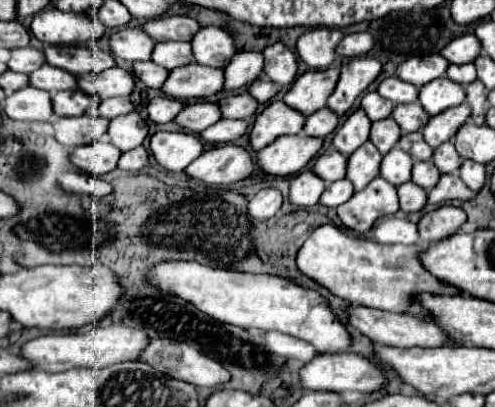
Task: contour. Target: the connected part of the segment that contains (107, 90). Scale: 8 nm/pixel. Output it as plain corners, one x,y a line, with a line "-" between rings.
112,67
98,75
80,75
78,77
80,89
98,95
100,99
108,97
128,97
134,91
134,77
126,69

